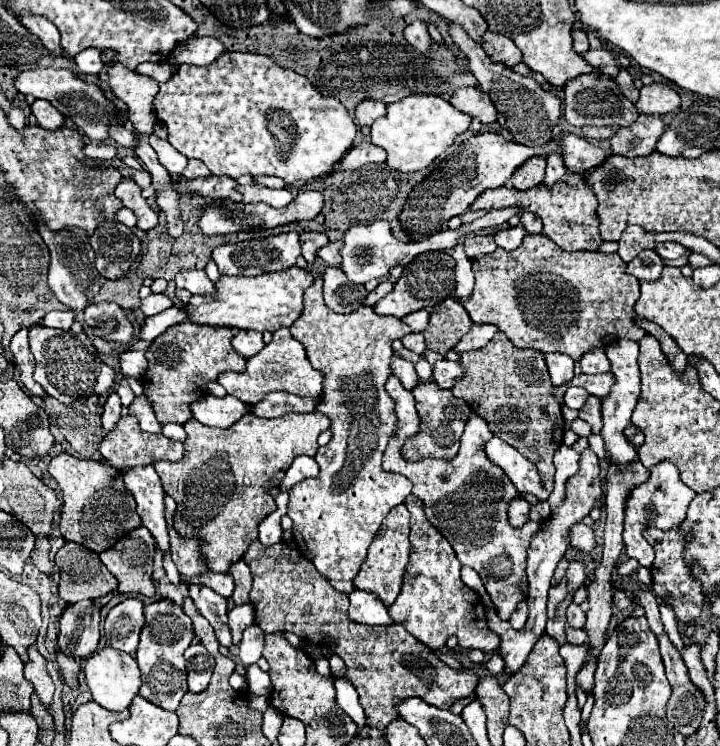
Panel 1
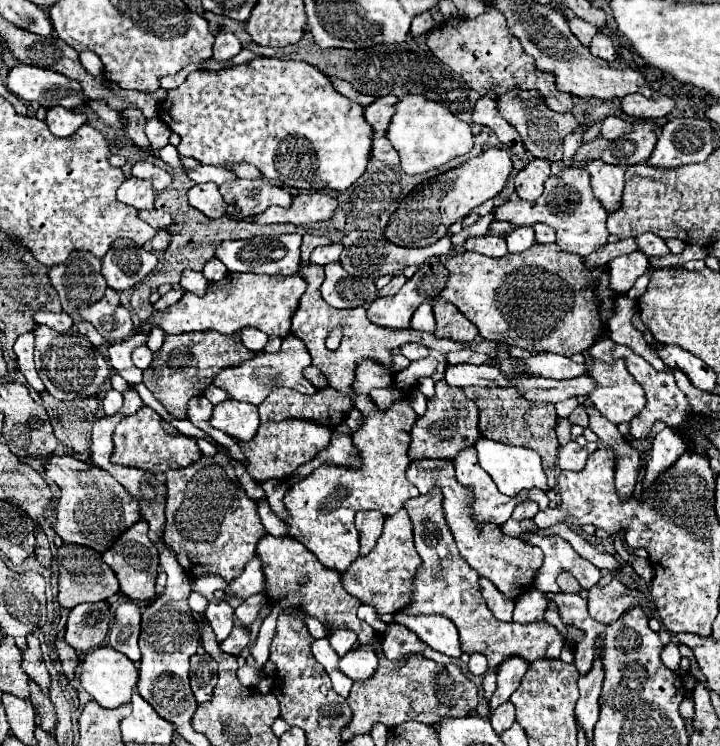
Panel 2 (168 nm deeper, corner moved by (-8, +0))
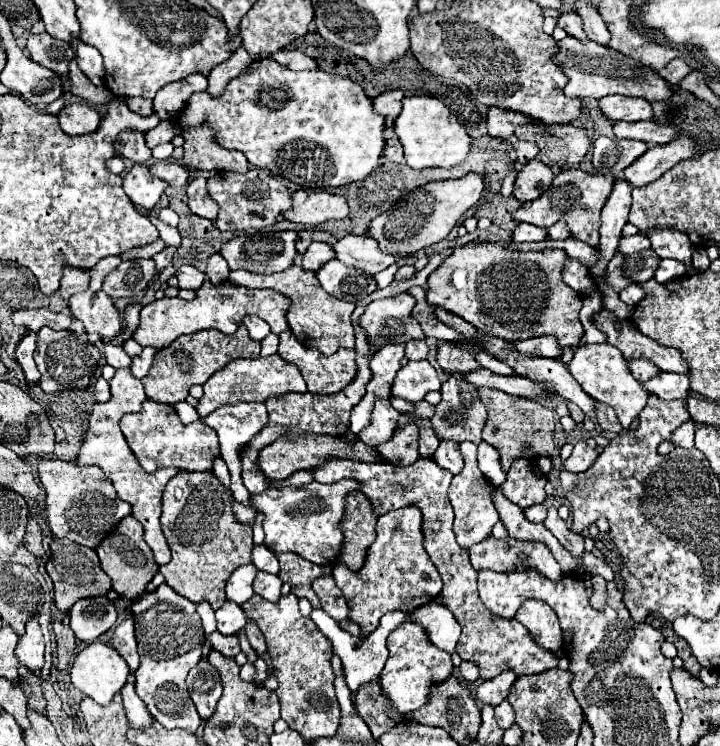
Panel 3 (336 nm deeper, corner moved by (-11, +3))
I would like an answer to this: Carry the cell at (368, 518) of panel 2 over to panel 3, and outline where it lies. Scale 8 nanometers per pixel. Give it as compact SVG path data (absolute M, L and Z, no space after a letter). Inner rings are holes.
M352 491L352 495L348 495L348 505L342 519L346 543L340 553L340 563L348 565L352 571L358 571L364 565L366 551L376 539L376 521L378 515L366 495Z

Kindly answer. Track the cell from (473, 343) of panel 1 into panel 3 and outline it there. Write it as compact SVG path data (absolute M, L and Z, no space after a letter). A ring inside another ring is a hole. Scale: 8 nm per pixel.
M442 343L438 347L438 357L436 359L438 359L440 367L450 375L452 373L468 373L468 371L474 371L474 369L480 367L472 353L462 351L458 347L452 347L450 343Z

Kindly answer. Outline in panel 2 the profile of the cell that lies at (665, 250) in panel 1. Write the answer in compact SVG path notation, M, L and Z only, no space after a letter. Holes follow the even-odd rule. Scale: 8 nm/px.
M651 232L637 236L635 244L637 244L637 250L643 252L645 256L663 256L663 254L669 254L669 248L667 248L665 240L655 236L655 234L651 234Z

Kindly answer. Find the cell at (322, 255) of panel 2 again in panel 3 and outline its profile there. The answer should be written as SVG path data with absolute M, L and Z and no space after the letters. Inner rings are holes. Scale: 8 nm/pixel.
M312 243L302 255L302 267L310 271L318 271L324 263L336 257L336 251L328 243Z

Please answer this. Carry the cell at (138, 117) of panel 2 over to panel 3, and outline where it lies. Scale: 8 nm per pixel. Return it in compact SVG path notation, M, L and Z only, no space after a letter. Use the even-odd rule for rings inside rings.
M128 99L128 107L132 107L132 111L136 111L138 115L152 115L154 109L152 109L152 101L150 99Z

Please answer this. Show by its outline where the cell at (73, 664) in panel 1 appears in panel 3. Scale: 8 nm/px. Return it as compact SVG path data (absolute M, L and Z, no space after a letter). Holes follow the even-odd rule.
M54 623L54 635L58 643L58 669L64 671L76 651L76 637L72 629L64 623Z

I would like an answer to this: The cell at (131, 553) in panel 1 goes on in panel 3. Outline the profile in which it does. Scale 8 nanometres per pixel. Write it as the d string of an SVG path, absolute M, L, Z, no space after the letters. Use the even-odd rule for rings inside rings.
M132 515L124 517L114 533L110 533L98 547L96 553L100 557L100 565L112 579L112 589L128 599L140 599L146 593L146 585L158 573L158 563L154 561L152 549L144 541L144 527Z

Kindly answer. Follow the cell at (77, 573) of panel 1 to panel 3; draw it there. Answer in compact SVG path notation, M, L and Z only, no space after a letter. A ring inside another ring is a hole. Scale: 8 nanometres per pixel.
M54 539L50 549L52 549L52 557L46 563L46 569L54 581L54 601L60 611L72 609L72 605L80 599L106 595L112 589L112 581L108 575L104 575L104 569L94 549L78 545L70 539Z

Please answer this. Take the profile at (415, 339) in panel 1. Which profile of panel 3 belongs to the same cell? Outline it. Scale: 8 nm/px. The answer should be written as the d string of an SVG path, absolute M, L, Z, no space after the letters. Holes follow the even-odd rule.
M412 339L406 343L406 359L426 359L428 345L424 339Z

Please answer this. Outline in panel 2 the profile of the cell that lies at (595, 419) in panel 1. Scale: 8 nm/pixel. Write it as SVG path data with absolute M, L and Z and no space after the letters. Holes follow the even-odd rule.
M577 406L577 408L573 410L573 414L569 416L569 420L571 420L571 424L579 424L579 426L587 428L587 426L589 426L589 416L587 416L585 406Z

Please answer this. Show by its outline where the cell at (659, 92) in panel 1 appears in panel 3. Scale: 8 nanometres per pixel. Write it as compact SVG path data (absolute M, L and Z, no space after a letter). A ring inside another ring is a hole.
M608 95L600 99L600 109L610 121L650 121L652 105L642 97Z

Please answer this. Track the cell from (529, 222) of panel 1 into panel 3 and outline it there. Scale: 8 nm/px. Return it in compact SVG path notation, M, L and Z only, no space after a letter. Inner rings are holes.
M556 223L556 225L548 227L546 231L548 231L548 239L552 239L552 241L562 241L562 239L570 237L570 231L564 223Z

